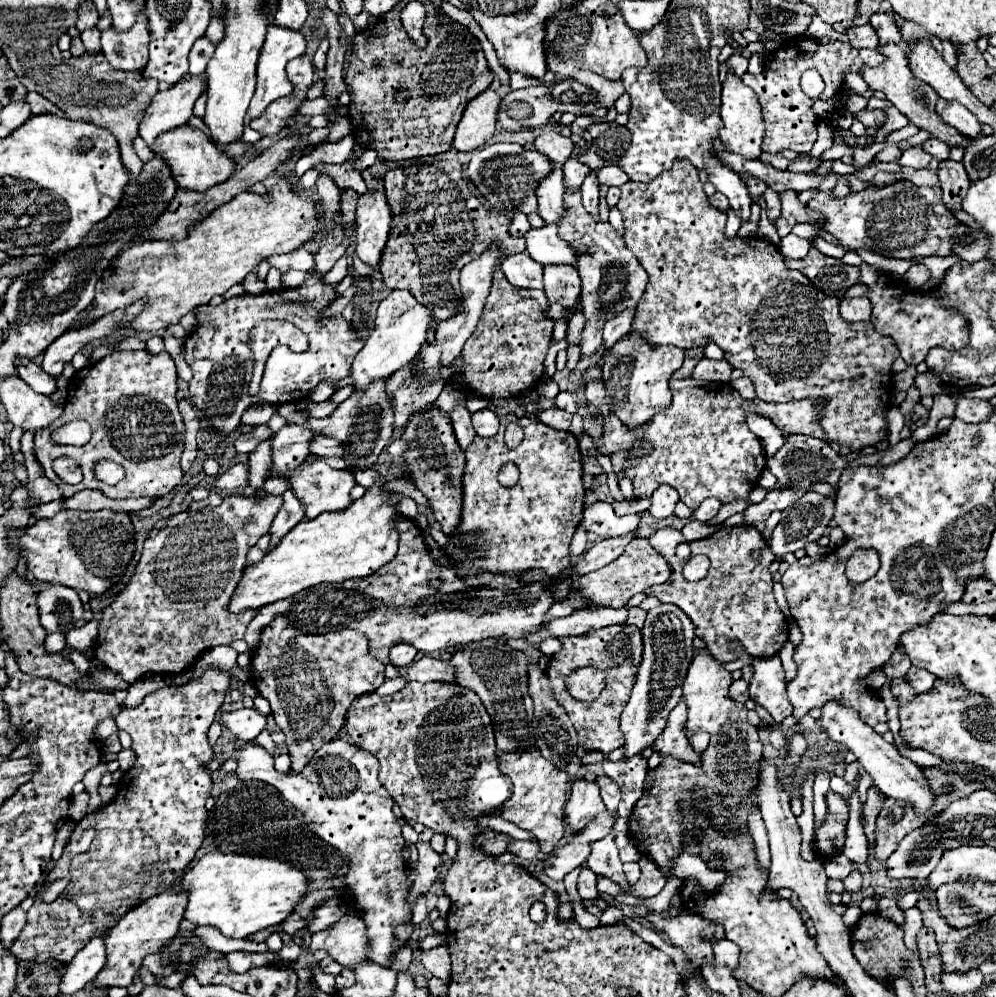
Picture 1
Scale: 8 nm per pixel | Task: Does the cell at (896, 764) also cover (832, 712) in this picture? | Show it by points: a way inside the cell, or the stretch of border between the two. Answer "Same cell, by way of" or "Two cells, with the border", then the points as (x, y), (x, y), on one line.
Same cell, by way of (892, 768), (838, 709)

